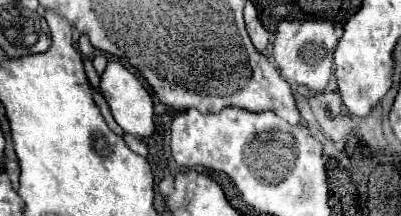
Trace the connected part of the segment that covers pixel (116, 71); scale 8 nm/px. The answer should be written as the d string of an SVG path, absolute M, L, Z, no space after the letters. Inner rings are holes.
M109 61L105 71L99 77L99 89L105 97L105 101L109 103L109 109L117 121L117 125L129 133L129 135L137 135L137 137L149 137L153 133L153 99L149 95L149 91L145 89L145 85L141 85L141 81L127 71L119 61Z

